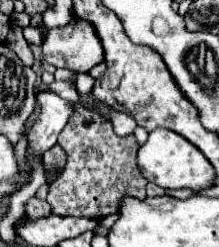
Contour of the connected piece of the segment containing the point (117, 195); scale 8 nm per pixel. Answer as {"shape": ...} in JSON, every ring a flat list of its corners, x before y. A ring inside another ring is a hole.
{"shape":[[54,80,52,84,40,84,36,90,42,90,42,88,48,88,48,90,54,90,56,94,60,94,60,98,68,100,73,104,75,112,72,114,72,118,68,120,68,126,64,126,64,130,60,132,60,138,58,138,58,144,60,148,66,152,66,168,64,172,60,174,58,180,54,180,50,184,50,190,48,190,48,204,52,206,52,212,56,216,84,216,84,218,104,218,108,214,116,214,118,208,120,208,120,202,130,196,130,198,146,198,146,184,148,180,140,174,140,168,136,166,136,150,138,150,138,142,134,136,126,136,126,138,120,138,114,134,114,128,112,128,112,122,104,120,102,116,98,114,92,114,90,110,86,110,79,104,78,92,76,90,76,84,70,84,70,82,58,82]]}

